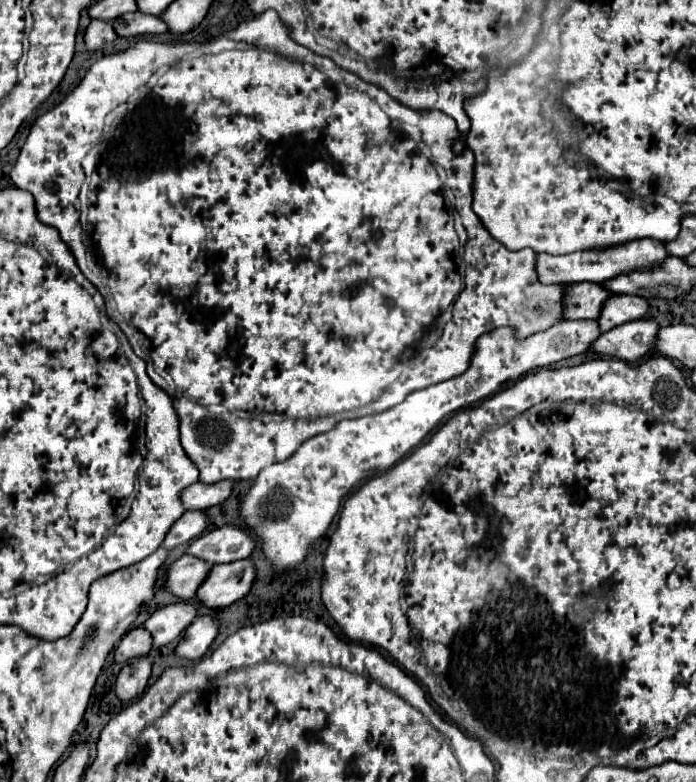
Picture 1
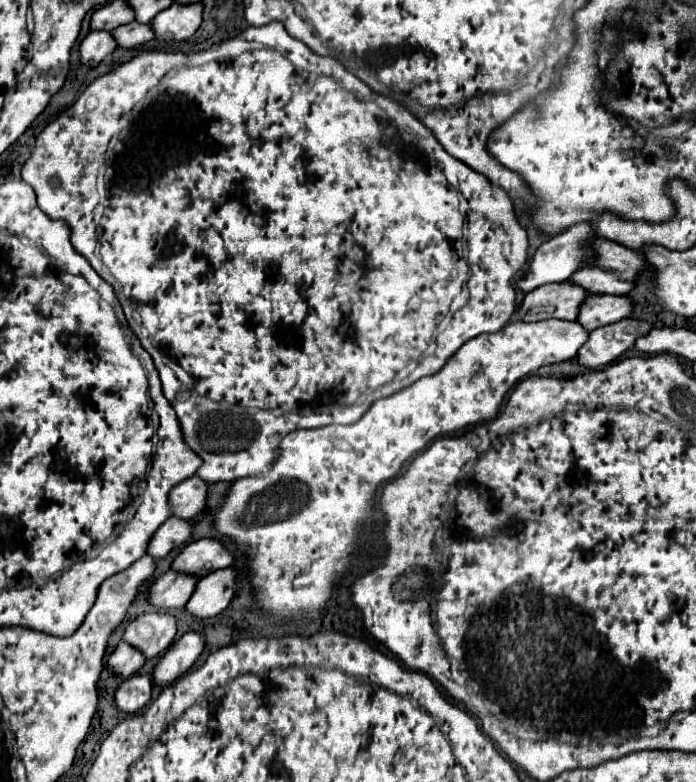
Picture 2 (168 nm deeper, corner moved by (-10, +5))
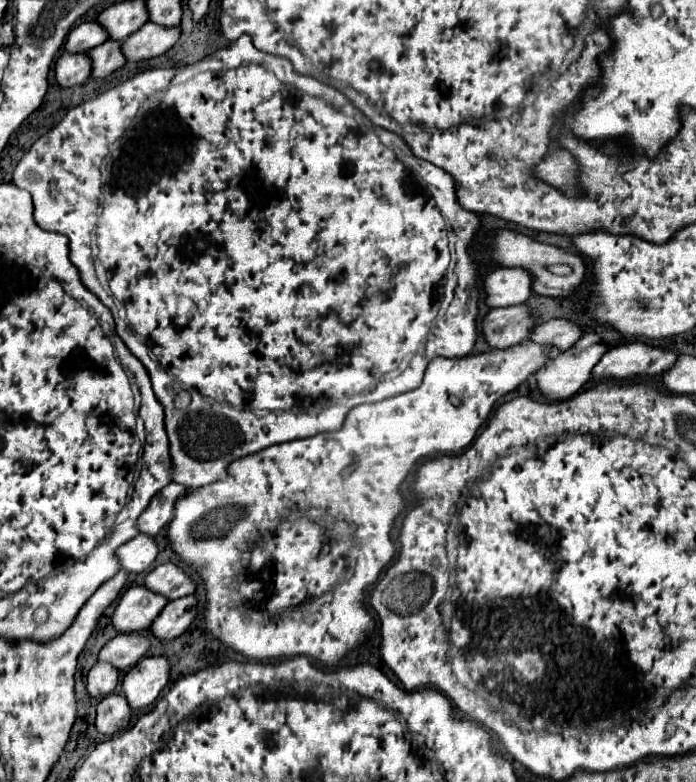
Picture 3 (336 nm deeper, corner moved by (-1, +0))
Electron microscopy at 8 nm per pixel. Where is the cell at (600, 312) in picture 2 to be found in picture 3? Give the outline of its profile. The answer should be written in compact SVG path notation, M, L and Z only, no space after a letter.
M552 319L548 323L538 325L528 341L532 343L540 343L542 347L552 347L558 351L564 351L566 347L572 347L578 339L580 339L582 331L576 323L568 321L568 319Z

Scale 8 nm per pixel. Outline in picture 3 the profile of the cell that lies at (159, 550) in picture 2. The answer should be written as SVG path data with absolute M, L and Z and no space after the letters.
M136 535L134 539L130 539L128 543L116 549L120 569L130 575L138 575L150 569L156 555L158 555L158 545L154 537L148 537L148 535Z

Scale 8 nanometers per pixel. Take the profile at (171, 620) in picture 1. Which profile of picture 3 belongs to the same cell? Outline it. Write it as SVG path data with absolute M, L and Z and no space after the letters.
M122 633L122 635L116 635L114 639L110 639L100 649L98 661L106 661L112 667L116 667L118 671L128 671L144 657L148 647L150 647L150 641L146 635Z

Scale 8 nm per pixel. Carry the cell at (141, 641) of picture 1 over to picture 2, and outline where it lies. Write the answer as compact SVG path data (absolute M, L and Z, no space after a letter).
M123 640L117 644L115 652L107 660L109 670L113 670L115 674L119 674L121 678L129 678L143 664L145 664L145 656L135 646L127 646L127 642L123 642Z

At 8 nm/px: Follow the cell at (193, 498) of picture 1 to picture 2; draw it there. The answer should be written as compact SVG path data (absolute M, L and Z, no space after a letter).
M197 476L187 478L185 482L177 484L171 490L171 506L173 514L179 518L195 518L199 512L205 510L207 504L207 494L209 494L209 484Z

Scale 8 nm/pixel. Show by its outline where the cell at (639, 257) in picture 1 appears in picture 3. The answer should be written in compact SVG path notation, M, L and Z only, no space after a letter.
M494 269L484 277L488 307L522 305L532 295L532 277L524 269Z

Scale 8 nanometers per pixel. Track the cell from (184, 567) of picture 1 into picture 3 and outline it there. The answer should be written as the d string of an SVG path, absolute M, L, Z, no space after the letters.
M132 585L120 597L110 621L118 633L140 633L158 617L168 601L142 585Z

